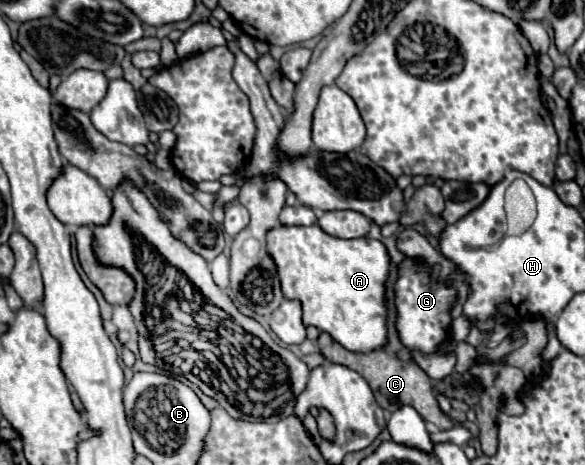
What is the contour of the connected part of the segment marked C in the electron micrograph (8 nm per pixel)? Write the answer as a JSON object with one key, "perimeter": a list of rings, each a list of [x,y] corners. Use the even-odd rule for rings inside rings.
{"perimeter":[[[320,333],[318,337],[318,347],[320,347],[320,353],[332,361],[332,363],[340,363],[340,365],[346,365],[350,369],[354,369],[356,373],[360,373],[372,393],[374,393],[374,399],[376,403],[386,409],[386,411],[396,411],[400,405],[412,405],[426,421],[438,425],[440,429],[450,429],[454,427],[454,421],[440,409],[436,397],[434,397],[434,391],[432,391],[432,381],[430,377],[414,363],[414,361],[404,361],[400,359],[398,355],[388,355],[384,349],[376,349],[376,351],[370,351],[370,353],[354,353],[354,351],[348,351],[344,349],[340,343],[336,343],[328,333]]]}

